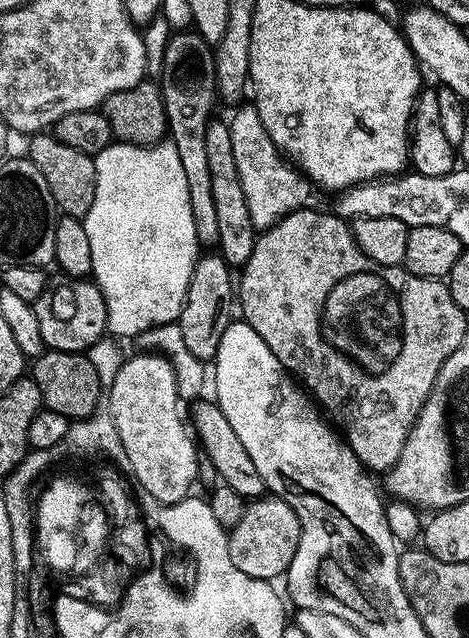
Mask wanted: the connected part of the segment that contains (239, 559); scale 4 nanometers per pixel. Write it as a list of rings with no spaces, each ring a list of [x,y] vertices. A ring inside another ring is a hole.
[[[275,495],[257,497],[247,502],[242,519],[228,533],[230,559],[234,559],[234,567],[238,567],[238,571],[246,571],[246,575],[250,575],[254,579],[272,581],[277,579],[276,577],[283,578],[294,559],[294,551],[298,551],[299,538],[300,524],[298,523],[298,515],[281,497]]]

